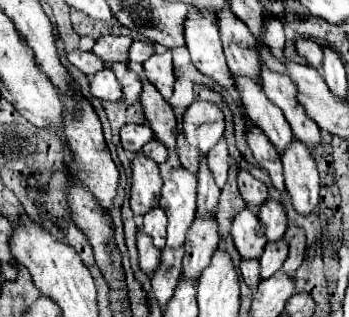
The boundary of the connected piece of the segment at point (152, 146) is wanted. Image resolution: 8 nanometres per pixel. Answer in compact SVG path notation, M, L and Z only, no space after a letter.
M151 139L151 141L143 147L143 153L149 155L155 163L167 161L167 151L165 151L165 147L161 147L161 143L157 143L157 139Z

